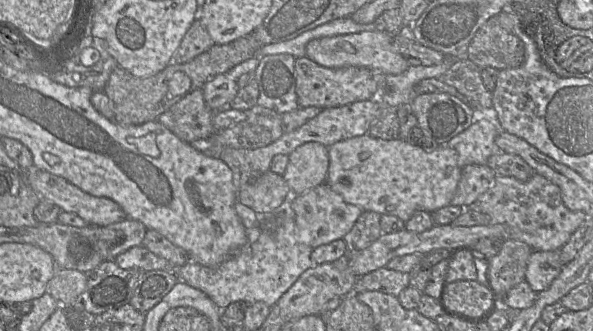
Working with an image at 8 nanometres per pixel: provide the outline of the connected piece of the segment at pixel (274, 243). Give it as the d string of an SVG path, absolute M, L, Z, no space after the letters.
M289 202L281 209L281 212L276 214L279 215L279 222L273 231L264 230L263 228L255 233L250 233L249 244L247 243L241 252L230 256L217 266L205 266L195 261L190 261L180 266L178 269L179 280L204 292L219 309L224 309L229 304L238 301L248 304L260 301L272 308L301 274L314 265L311 259L313 249L299 242L296 238L294 211L290 207Z

